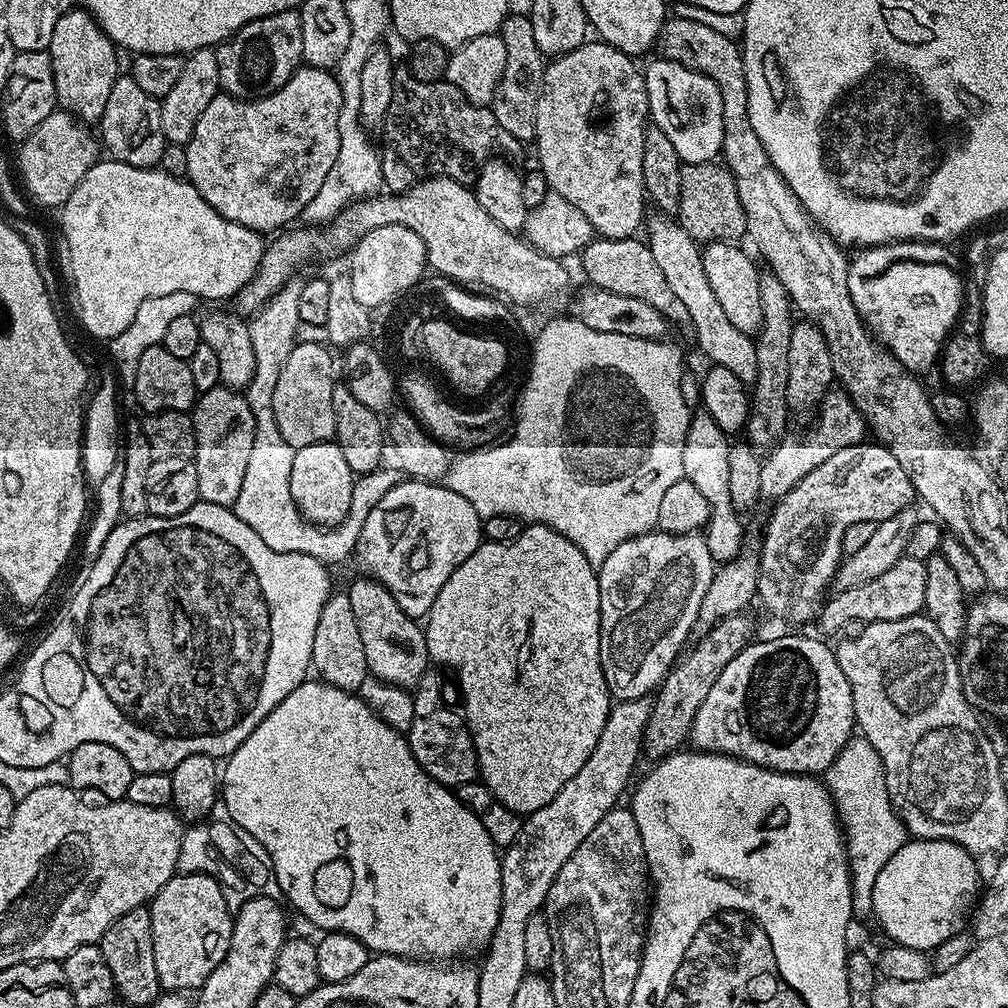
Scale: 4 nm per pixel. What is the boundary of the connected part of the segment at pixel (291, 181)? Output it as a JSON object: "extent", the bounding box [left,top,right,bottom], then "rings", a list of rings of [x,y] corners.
{"extent":[184,66,342,234],"rings":[[[307,66],[297,68],[296,73],[277,92],[271,92],[269,96],[261,96],[259,100],[237,100],[234,96],[217,94],[210,102],[210,106],[206,106],[206,110],[202,110],[201,116],[198,117],[198,126],[194,126],[194,134],[190,138],[190,142],[184,145],[186,170],[188,171],[186,178],[196,187],[198,194],[202,194],[202,198],[206,202],[210,202],[210,206],[214,206],[214,210],[218,210],[218,214],[222,214],[222,218],[226,218],[230,222],[238,222],[238,226],[246,226],[261,234],[269,234],[268,232],[272,231],[275,233],[277,230],[291,225],[293,223],[291,220],[295,216],[296,219],[303,217],[304,208],[310,202],[310,198],[314,198],[314,194],[318,194],[318,189],[321,188],[326,174],[330,174],[330,169],[334,166],[334,158],[338,158],[338,142],[340,141],[338,114],[341,106],[342,90],[335,75],[327,68],[309,68]]]}

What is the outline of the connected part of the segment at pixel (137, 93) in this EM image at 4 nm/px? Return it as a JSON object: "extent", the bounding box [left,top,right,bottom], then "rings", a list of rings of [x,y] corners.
{"extent":[98,74,166,168],"rings":[[[130,74],[117,75],[114,86],[110,86],[110,99],[106,101],[106,110],[98,121],[99,139],[108,147],[107,155],[114,160],[121,160],[130,166],[154,168],[159,165],[162,150],[166,143],[162,134],[160,100],[146,94]]]}

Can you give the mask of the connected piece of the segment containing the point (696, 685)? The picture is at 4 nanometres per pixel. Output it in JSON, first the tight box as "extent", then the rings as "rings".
{"extent":[642,614,753,762],"rings":[[[737,614],[720,620],[707,629],[708,632],[696,645],[681,655],[668,672],[652,700],[652,713],[646,722],[642,752],[652,762],[659,762],[681,751],[692,734],[692,723],[698,706],[710,694],[710,686],[718,682],[718,674],[726,670],[726,662],[738,655],[753,639],[752,620],[748,614]]]}

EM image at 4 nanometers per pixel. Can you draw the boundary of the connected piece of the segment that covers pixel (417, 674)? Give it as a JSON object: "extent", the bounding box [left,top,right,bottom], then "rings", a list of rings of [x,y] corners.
{"extent":[346,579,430,689],"rings":[[[363,579],[347,585],[346,591],[350,598],[350,610],[354,610],[354,618],[358,618],[358,634],[362,634],[368,671],[387,684],[415,689],[424,671],[430,667],[423,627],[408,616],[402,606],[398,606],[394,594],[390,594],[380,581]]]}

